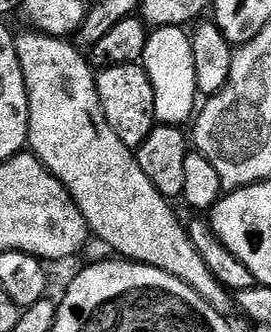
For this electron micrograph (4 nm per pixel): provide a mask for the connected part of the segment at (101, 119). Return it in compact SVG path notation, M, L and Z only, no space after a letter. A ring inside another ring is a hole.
M36 32L28 33L16 35L17 55L29 93L28 149L65 185L79 212L83 212L94 239L106 242L117 253L114 255L122 259L154 266L183 280L188 286L195 288L195 292L199 292L199 296L207 299L216 310L226 316L232 315L232 310L235 310L234 295L209 271L203 256L190 240L188 229L183 222L181 226L176 212L169 207L172 206L170 199L163 197L155 184L147 180L143 168L139 168L136 153L127 144L123 144L111 124L107 124L107 116L103 112L97 91L97 74L90 59L86 55L84 58L80 54L82 51L76 45L72 46L72 41Z

